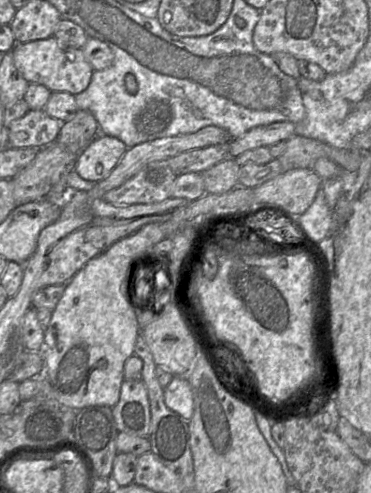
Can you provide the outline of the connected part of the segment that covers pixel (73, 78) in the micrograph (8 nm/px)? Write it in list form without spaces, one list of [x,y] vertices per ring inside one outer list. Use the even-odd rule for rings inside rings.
[[[53,36],[16,44],[11,54],[15,66],[29,84],[44,85],[51,92],[68,92],[77,95],[88,87],[94,72],[82,48],[64,47]]]

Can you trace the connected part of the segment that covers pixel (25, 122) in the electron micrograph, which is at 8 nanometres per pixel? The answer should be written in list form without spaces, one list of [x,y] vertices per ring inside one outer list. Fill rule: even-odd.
[[[29,109],[24,116],[14,120],[7,127],[5,146],[43,148],[56,140],[61,123],[49,116],[44,109]]]

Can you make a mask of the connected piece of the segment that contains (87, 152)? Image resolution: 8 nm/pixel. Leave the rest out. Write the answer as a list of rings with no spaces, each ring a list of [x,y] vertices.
[[[98,133],[79,154],[74,171],[85,180],[99,182],[117,166],[126,150],[120,139]]]

